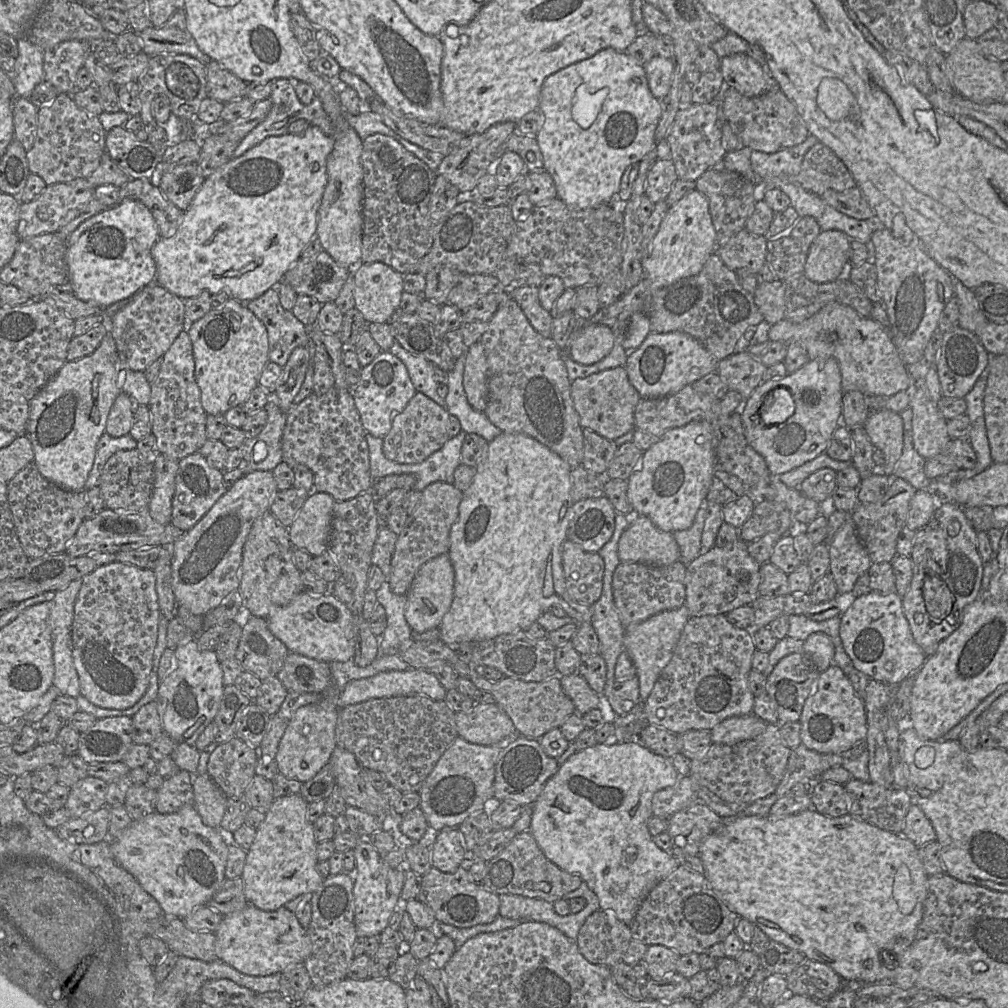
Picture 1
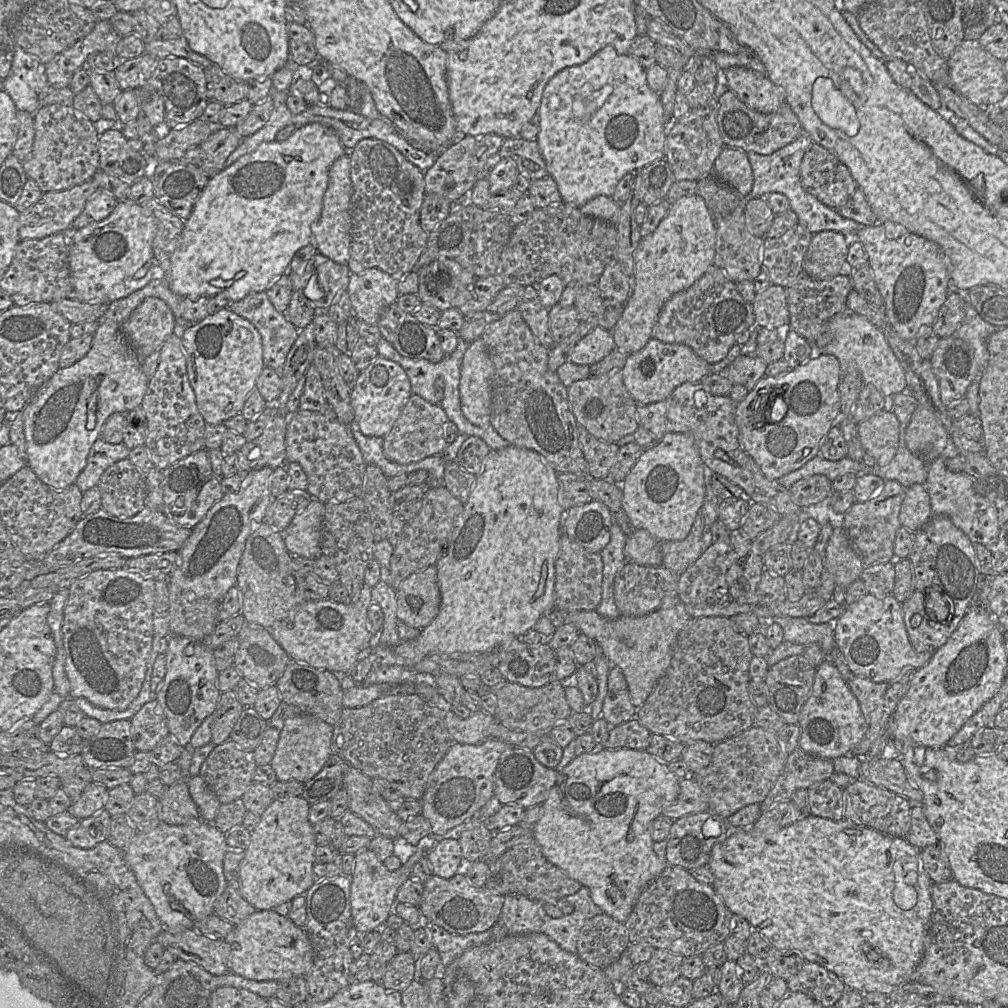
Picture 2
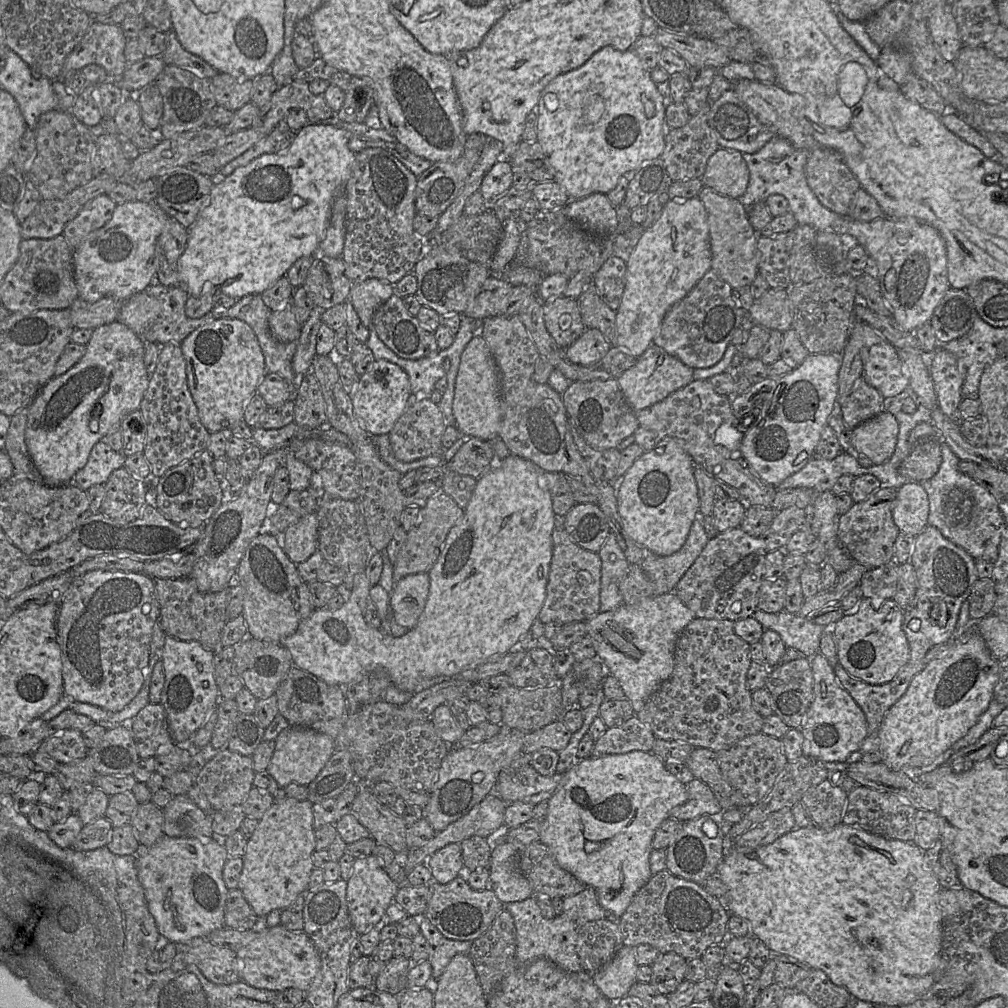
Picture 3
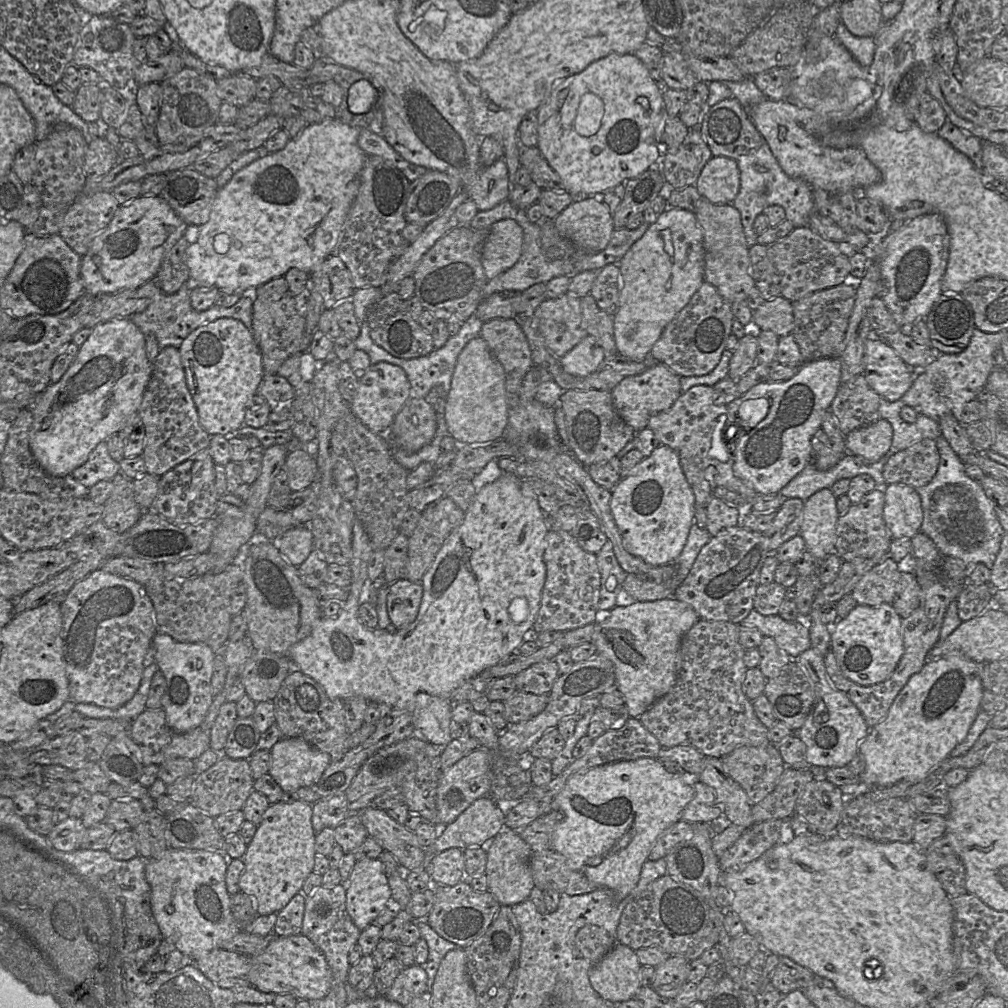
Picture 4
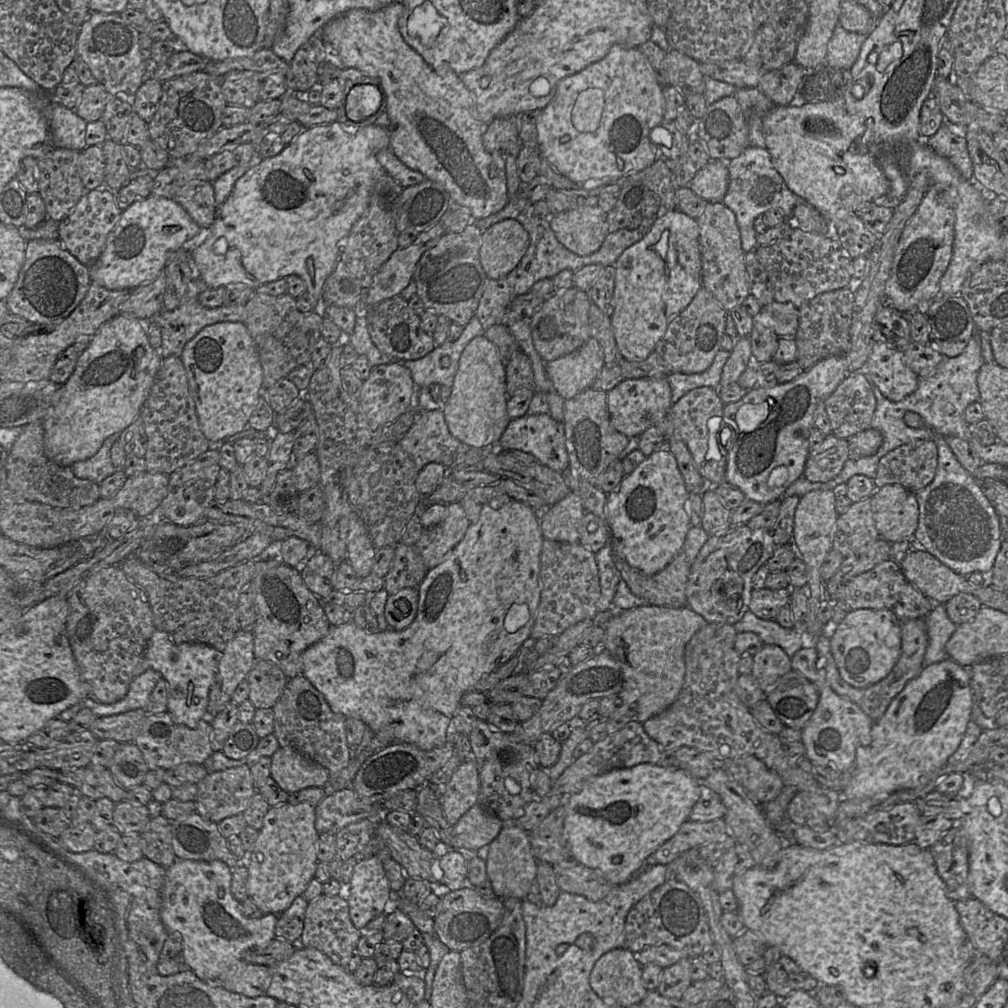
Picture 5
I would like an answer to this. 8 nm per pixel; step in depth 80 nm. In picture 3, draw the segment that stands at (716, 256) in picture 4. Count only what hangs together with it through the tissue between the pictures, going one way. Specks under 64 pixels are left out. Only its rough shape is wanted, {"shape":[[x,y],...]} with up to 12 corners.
{"shape":[[703,187],[711,269],[734,291],[758,274],[758,232],[738,199]]}

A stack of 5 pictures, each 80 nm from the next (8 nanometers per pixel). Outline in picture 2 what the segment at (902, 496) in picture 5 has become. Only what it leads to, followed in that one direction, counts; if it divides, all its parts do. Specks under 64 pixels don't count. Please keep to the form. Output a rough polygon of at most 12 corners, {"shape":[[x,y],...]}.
{"shape":[[925,485],[905,488],[898,516],[916,533],[931,517]]}

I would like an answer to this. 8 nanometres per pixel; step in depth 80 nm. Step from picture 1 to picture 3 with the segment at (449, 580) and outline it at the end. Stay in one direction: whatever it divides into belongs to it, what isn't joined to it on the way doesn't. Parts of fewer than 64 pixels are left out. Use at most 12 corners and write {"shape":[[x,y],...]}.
{"shape":[[428,572],[394,585],[390,607],[397,624],[417,625],[425,608]]}

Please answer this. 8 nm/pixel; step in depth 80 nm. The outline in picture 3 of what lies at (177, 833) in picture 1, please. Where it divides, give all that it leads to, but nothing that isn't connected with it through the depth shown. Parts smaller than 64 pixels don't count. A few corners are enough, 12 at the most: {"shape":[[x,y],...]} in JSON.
{"shape":[[163,836],[137,855],[163,941],[225,926],[223,840]]}

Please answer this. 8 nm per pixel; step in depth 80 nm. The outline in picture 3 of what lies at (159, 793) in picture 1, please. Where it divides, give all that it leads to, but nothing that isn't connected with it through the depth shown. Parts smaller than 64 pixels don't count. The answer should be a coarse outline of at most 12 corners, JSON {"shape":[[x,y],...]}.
{"shape":[[185,795],[163,808],[164,836],[211,838],[211,814]]}

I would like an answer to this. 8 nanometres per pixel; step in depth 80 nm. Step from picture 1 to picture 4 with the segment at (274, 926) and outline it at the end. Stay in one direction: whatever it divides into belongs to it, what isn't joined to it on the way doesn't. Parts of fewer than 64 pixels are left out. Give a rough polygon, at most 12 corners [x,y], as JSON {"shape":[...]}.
{"shape":[[302,934],[250,958],[249,982],[298,1000],[326,996],[332,972]]}

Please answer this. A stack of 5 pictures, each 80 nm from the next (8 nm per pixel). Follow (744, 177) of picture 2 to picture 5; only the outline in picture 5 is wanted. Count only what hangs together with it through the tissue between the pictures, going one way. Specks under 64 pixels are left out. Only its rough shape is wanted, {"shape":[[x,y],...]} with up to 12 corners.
{"shape":[[710,160],[688,186],[708,202],[722,202],[727,161]]}

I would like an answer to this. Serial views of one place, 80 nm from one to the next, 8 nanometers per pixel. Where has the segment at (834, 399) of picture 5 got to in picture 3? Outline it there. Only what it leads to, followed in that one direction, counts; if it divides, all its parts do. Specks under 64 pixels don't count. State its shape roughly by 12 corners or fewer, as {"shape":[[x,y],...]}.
{"shape":[[864,378],[839,406],[852,430],[885,410]]}

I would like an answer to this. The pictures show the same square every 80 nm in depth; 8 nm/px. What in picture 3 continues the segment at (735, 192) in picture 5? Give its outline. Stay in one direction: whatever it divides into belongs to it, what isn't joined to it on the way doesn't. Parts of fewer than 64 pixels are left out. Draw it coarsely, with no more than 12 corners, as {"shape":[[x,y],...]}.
{"shape":[[774,136],[743,154],[746,211],[784,196],[798,225],[833,232],[847,216],[808,186],[806,149]]}

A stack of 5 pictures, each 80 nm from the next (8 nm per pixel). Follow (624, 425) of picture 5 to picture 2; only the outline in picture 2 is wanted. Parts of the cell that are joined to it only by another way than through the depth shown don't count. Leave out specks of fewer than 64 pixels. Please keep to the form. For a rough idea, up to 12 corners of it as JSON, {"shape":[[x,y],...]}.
{"shape":[[652,337],[622,376],[637,404],[701,383],[711,366],[685,344]]}

